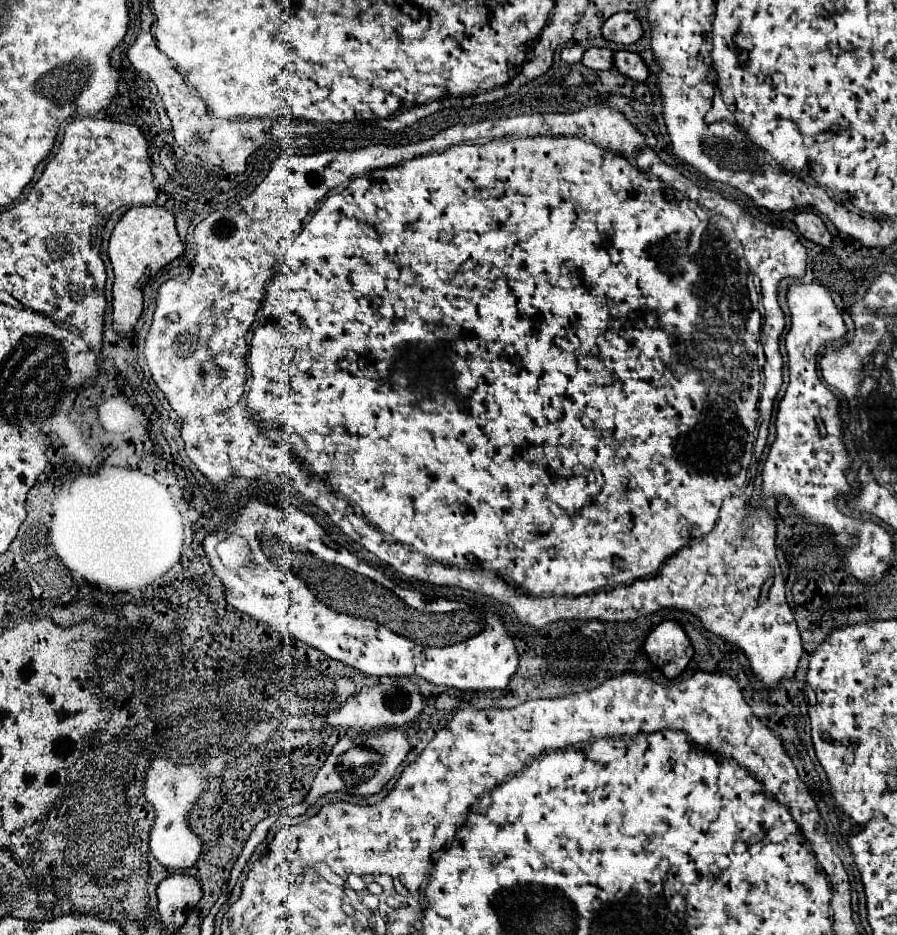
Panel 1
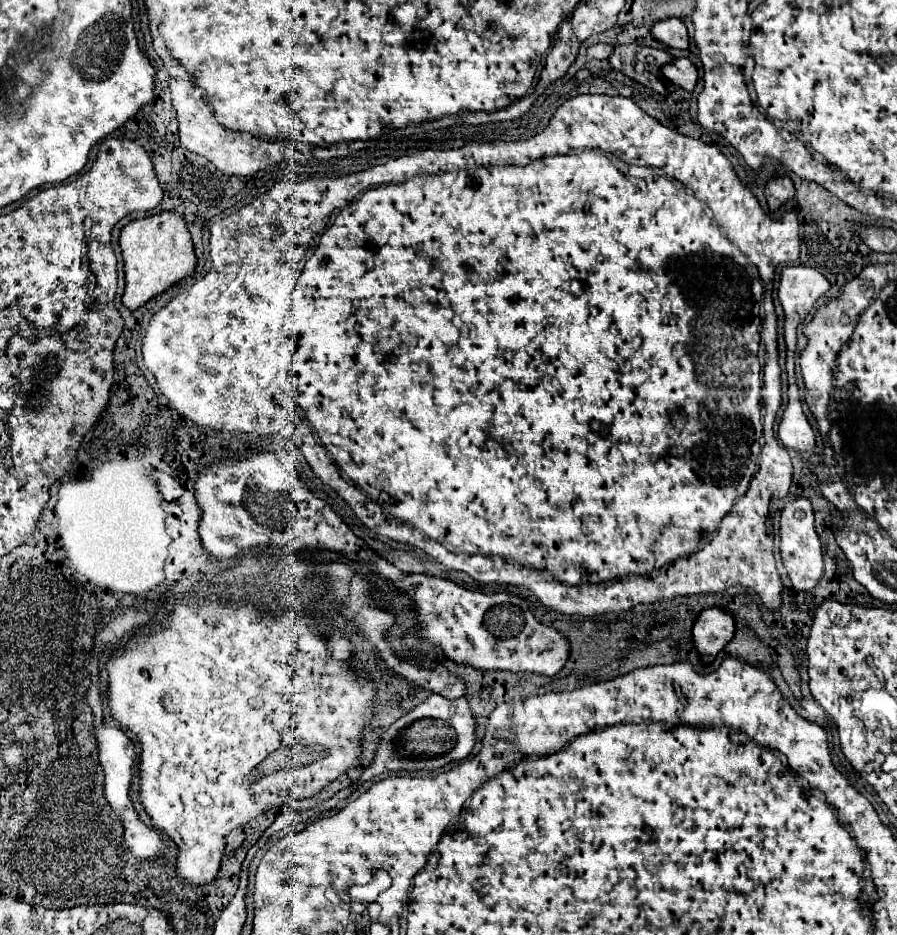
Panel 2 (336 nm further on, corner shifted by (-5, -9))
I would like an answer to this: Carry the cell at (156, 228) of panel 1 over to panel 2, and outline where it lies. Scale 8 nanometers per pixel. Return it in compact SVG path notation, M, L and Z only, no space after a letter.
M172 211L128 223L120 233L120 247L126 273L126 289L122 295L122 303L130 311L140 309L154 295L166 291L182 277L188 277L196 267L196 255L188 227L184 219Z

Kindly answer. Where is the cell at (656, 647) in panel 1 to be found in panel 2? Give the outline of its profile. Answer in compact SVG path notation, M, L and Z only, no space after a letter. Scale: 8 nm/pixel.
M718 607L702 611L692 629L694 647L700 653L702 663L714 659L732 639L732 635L734 635L734 619L730 611Z

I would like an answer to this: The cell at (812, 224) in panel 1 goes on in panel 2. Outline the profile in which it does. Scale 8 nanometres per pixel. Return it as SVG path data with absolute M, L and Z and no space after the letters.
M778 177L766 183L766 201L772 213L778 211L784 201L790 201L794 197L796 197L796 189L790 177Z

